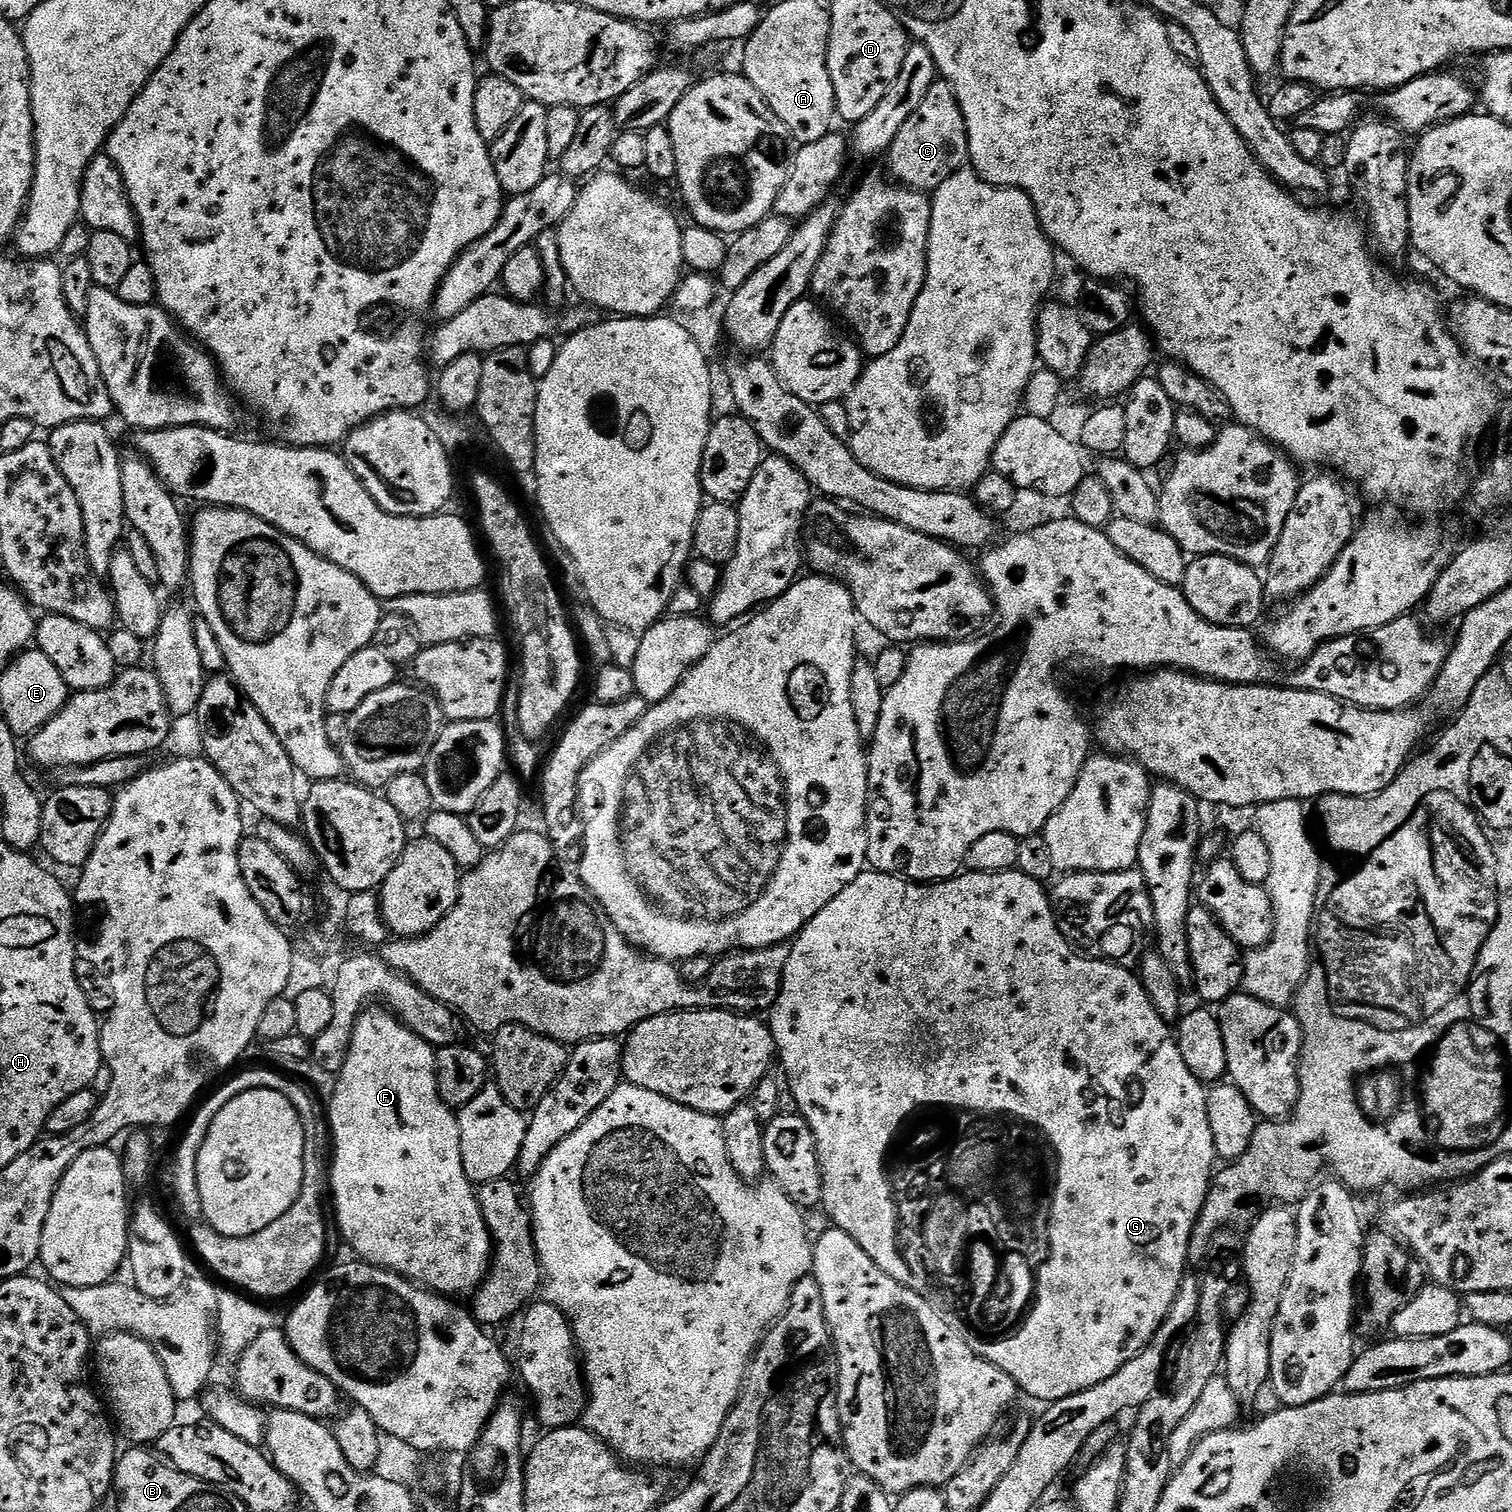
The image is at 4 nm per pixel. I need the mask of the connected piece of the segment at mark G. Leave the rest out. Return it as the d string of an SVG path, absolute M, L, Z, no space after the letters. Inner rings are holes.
M865 870L858 878L854 878L854 882L846 886L846 890L842 890L842 894L838 894L838 898L826 902L826 906L822 906L822 910L818 910L818 914L810 918L810 922L802 929L800 935L791 941L790 947L792 953L786 962L780 993L770 1009L772 1015L770 1027L776 1043L779 1067L780 1064L784 1067L782 1076L786 1081L790 1100L792 1096L793 1102L796 1103L795 1111L803 1116L810 1130L814 1130L817 1156L822 1170L822 1208L831 1223L846 1234L850 1234L850 1238L854 1238L854 1242L858 1242L858 1246L862 1246L862 1250L866 1250L866 1254L874 1258L876 1265L886 1270L886 1274L890 1274L890 1278L894 1278L894 1282L902 1286L906 1286L907 1283L932 1284L932 1280L936 1280L936 1272L944 1272L944 1292L940 1292L940 1300L944 1300L944 1312L948 1312L948 1320L952 1320L952 1312L956 1312L956 1320L960 1320L960 1324L955 1324L954 1330L958 1330L962 1338L972 1339L972 1349L979 1356L998 1366L998 1370L1006 1370L1006 1374L1010 1374L1010 1378L1016 1380L1016 1387L1023 1395L1025 1392L1036 1400L1044 1400L1043 1402L1070 1398L1074 1394L1085 1392L1090 1386L1098 1386L1098 1382L1110 1378L1110 1374L1114 1374L1126 1362L1140 1355L1143 1348L1154 1338L1158 1326L1166 1322L1166 1314L1170 1314L1170 1306L1174 1306L1174 1298L1178 1294L1180 1283L1184 1281L1186 1275L1184 1267L1187 1266L1188 1260L1190 1261L1188 1250L1190 1238L1196 1219L1204 1213L1204 1203L1208 1197L1208 1187L1212 1184L1218 1157L1214 1146L1214 1134L1210 1134L1210 1118L1206 1118L1208 1093L1205 1085L1201 1084L1198 1078L1194 1078L1194 1074L1190 1074L1190 1066L1182 1062L1177 1037L1173 1029L1172 1032L1168 1029L1171 1028L1169 1021L1161 1018L1158 1010L1154 1010L1139 975L1131 967L1121 966L1106 959L1089 958L1077 951L1059 928L1049 889L1041 881L1030 878L1019 870L998 874L965 871L959 876L953 876L951 880L939 882L913 882L905 880L902 876ZM894 1208L908 1208L908 1216L916 1216L912 1208L920 1208L921 1213L924 1213L924 1208L976 1208L976 1232L968 1232L968 1228L964 1228L960 1236L964 1236L964 1244L972 1244L972 1236L976 1236L976 1244L984 1240L984 1248L996 1248L996 1252L984 1252L984 1260L980 1260L980 1256L976 1256L976 1260L968 1260L964 1252L948 1248L948 1260L944 1260L944 1268L940 1268L940 1252L929 1252L922 1246L917 1252L912 1252L912 1274L909 1275L908 1268L904 1268L904 1264L901 1264L900 1258L896 1256L892 1241L895 1231ZM996 1220L1000 1220L1000 1244L992 1240L992 1236L996 1236ZM996 1260L1000 1260L1000 1268L1004 1268L1004 1272L984 1272L984 1268L996 1268Z

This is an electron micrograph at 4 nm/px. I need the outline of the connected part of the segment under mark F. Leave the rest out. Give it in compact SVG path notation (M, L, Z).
M369 1006L361 1012L354 1026L354 1034L350 1042L350 1050L342 1070L338 1073L337 1088L327 1105L326 1120L332 1123L332 1136L336 1139L336 1157L330 1168L330 1196L336 1199L336 1220L340 1223L340 1232L344 1240L357 1252L359 1259L376 1268L386 1268L399 1276L407 1276L409 1280L448 1298L460 1298L463 1292L472 1294L484 1283L490 1272L494 1255L492 1235L488 1232L486 1222L482 1218L480 1197L471 1178L466 1174L466 1166L462 1164L462 1138L457 1113L445 1104L440 1097L436 1081L436 1049L427 1044L414 1030L410 1030L395 1012L387 1007Z

